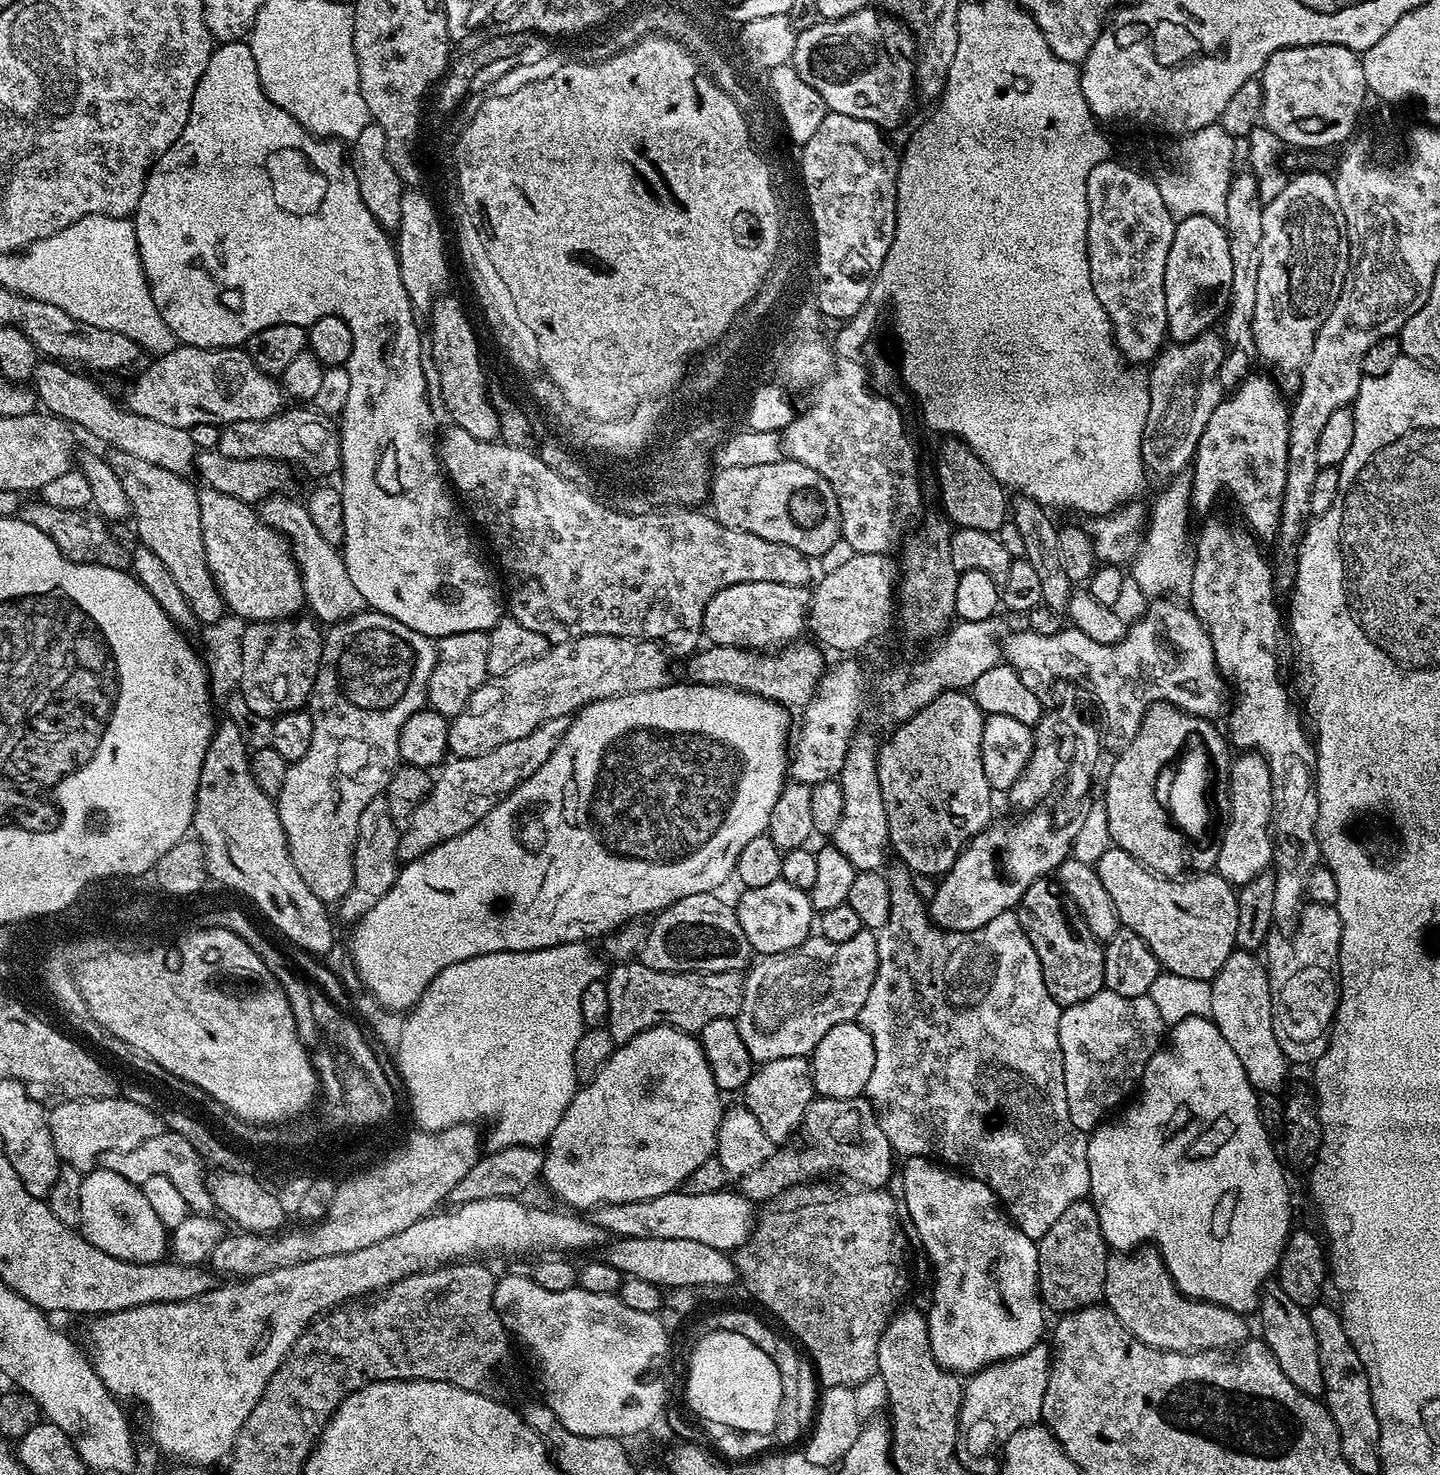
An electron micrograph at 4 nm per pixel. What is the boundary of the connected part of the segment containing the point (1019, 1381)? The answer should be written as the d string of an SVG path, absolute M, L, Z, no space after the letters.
M1041 1342L1021 1356L1011 1356L1009 1360L1001 1360L990 1364L979 1372L969 1375L963 1385L964 1400L960 1404L959 1439L962 1448L972 1456L988 1456L991 1452L999 1453L1005 1442L1018 1430L1037 1423L1042 1414L1042 1398L1046 1398L1046 1382L1052 1369L1052 1353L1047 1343Z

